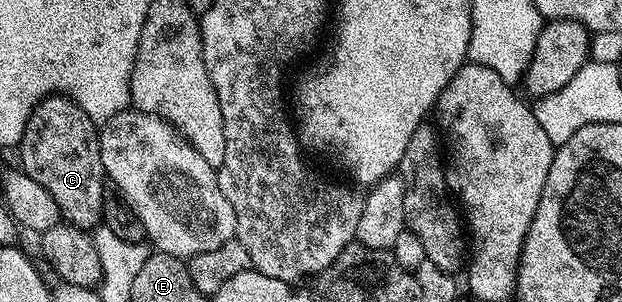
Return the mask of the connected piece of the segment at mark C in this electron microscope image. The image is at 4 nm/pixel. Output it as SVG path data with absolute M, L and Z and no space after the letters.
M50 94L42 99L36 107L32 109L30 120L22 132L22 140L18 147L20 153L19 169L30 176L50 196L54 196L54 204L58 204L61 219L69 226L76 226L80 230L89 232L95 231L95 226L101 225L104 213L102 212L102 192L106 175L102 156L100 155L100 131L98 124L74 104L74 100L65 98L62 94Z

